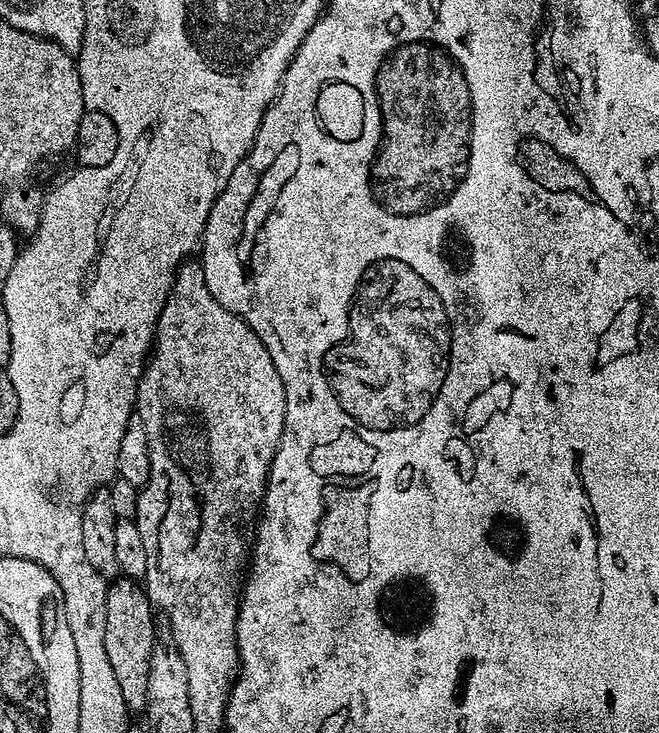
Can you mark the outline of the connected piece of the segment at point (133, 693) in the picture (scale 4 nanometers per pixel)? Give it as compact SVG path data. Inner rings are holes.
M116 578L109 583L106 598L106 655L110 657L110 667L118 681L118 690L122 690L122 702L132 714L143 713L148 706L150 658L158 643L155 619L152 601L141 581Z

